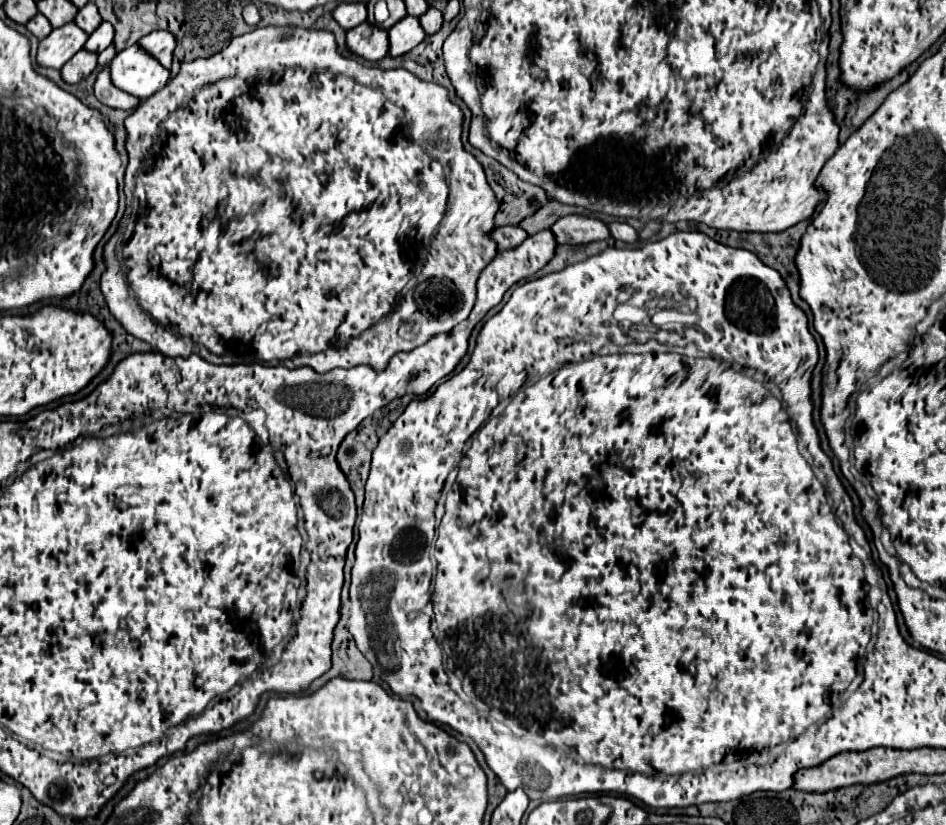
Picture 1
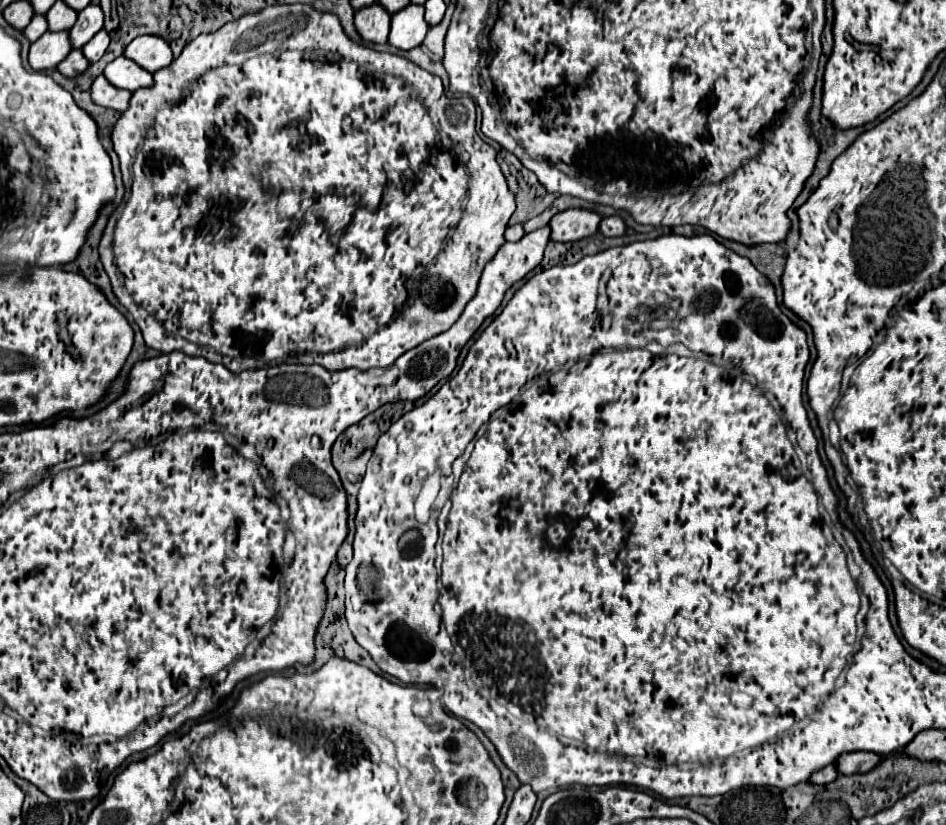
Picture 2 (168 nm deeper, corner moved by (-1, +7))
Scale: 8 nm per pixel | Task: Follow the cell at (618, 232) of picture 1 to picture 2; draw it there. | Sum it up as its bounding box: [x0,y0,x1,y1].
[599,215,625,237]

